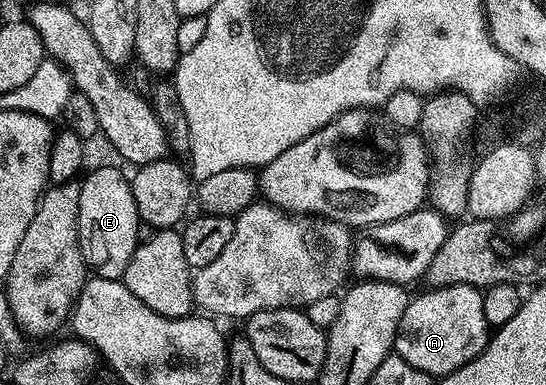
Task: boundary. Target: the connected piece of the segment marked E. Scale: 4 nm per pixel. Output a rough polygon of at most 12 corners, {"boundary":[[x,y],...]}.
{"boundary":[[112,165],[79,182],[85,266],[119,281],[142,230],[129,178]]}

